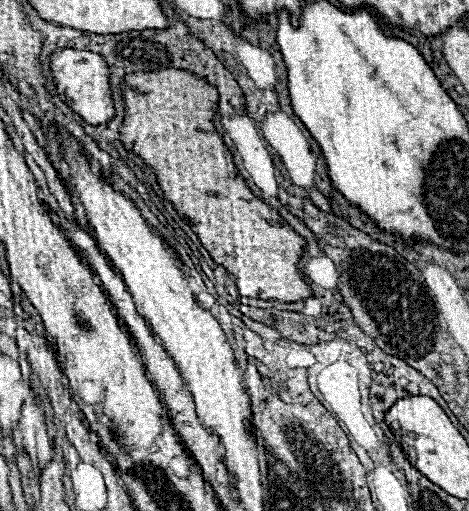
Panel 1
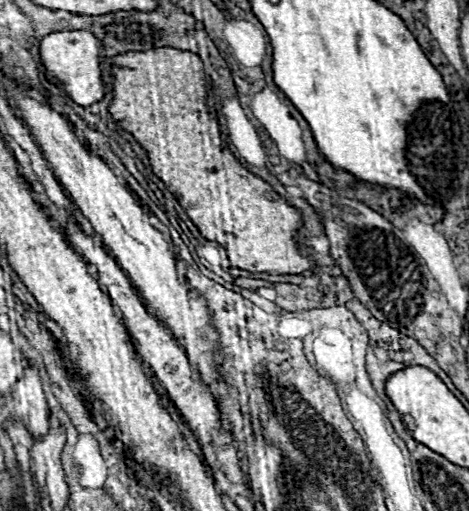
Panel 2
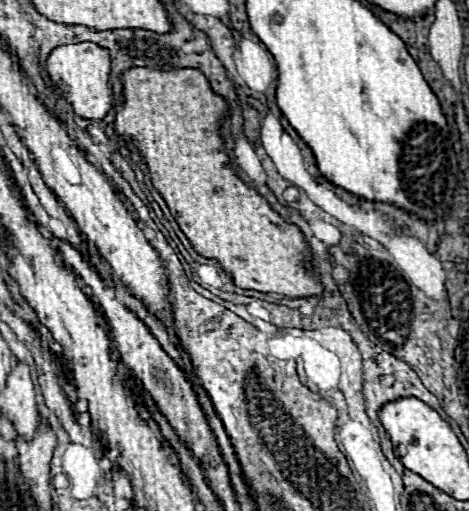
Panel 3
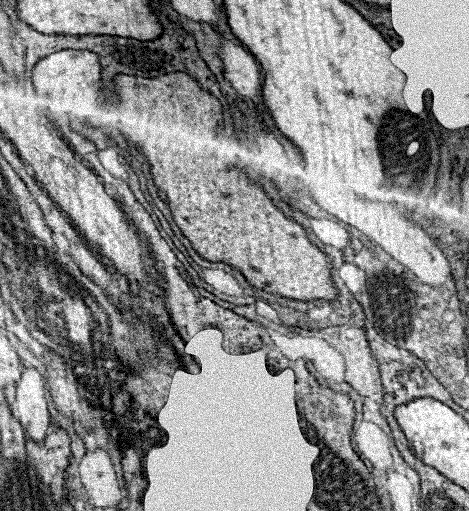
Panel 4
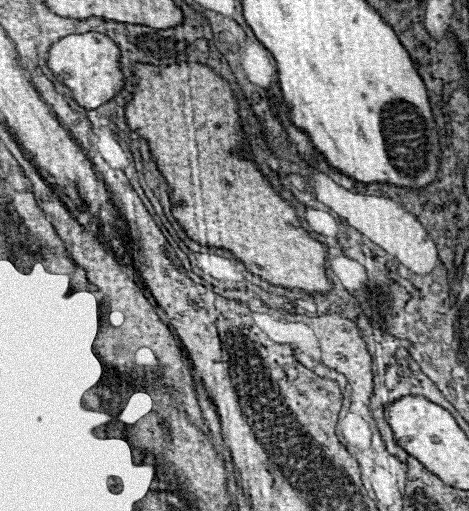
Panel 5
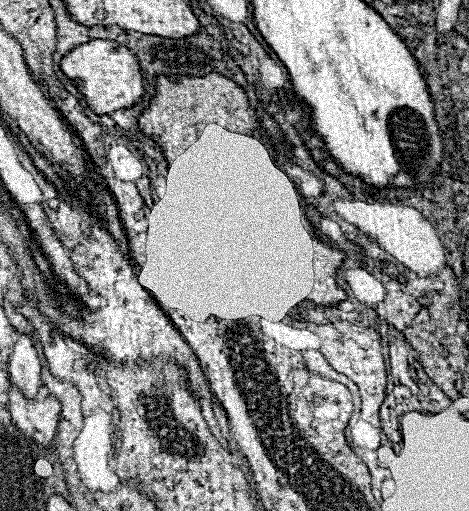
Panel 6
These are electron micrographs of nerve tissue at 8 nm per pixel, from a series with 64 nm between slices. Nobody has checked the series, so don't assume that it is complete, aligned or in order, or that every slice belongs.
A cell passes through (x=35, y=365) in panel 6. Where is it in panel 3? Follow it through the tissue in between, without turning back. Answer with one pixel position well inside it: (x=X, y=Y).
(x=18, y=402)

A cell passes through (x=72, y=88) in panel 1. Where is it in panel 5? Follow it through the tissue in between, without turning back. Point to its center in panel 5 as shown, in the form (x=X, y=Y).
(x=90, y=64)

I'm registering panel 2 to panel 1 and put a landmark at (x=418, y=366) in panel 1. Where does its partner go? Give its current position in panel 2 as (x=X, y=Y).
(x=409, y=335)

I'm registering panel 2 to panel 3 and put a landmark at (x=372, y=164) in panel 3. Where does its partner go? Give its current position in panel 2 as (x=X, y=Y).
(x=375, y=140)

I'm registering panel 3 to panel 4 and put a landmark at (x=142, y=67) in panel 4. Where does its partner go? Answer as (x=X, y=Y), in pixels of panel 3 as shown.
(x=161, y=62)

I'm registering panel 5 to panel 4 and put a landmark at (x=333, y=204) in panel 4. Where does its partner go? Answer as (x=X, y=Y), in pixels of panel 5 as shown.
(x=324, y=196)

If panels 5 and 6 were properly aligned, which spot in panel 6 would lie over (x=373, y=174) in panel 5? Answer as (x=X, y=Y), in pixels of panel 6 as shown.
(x=381, y=184)

